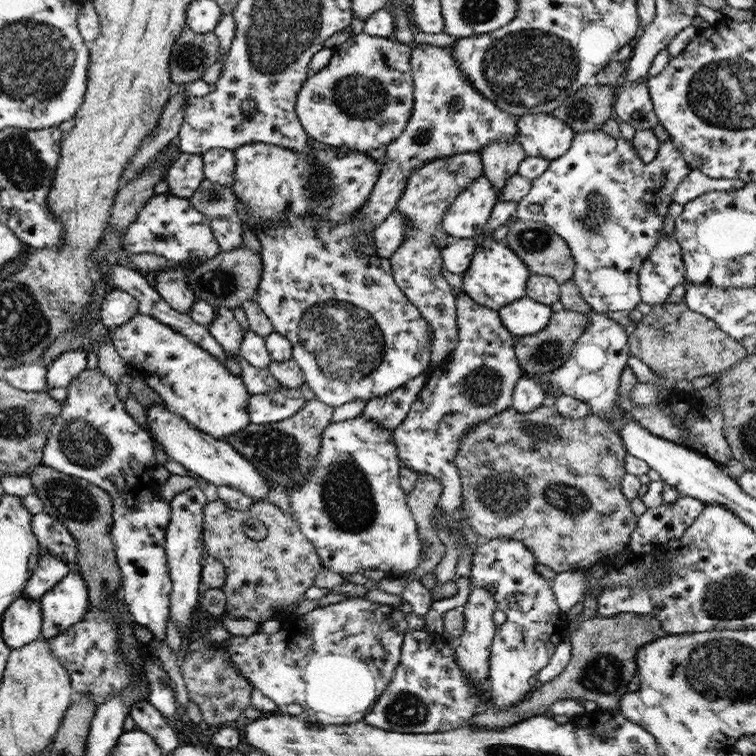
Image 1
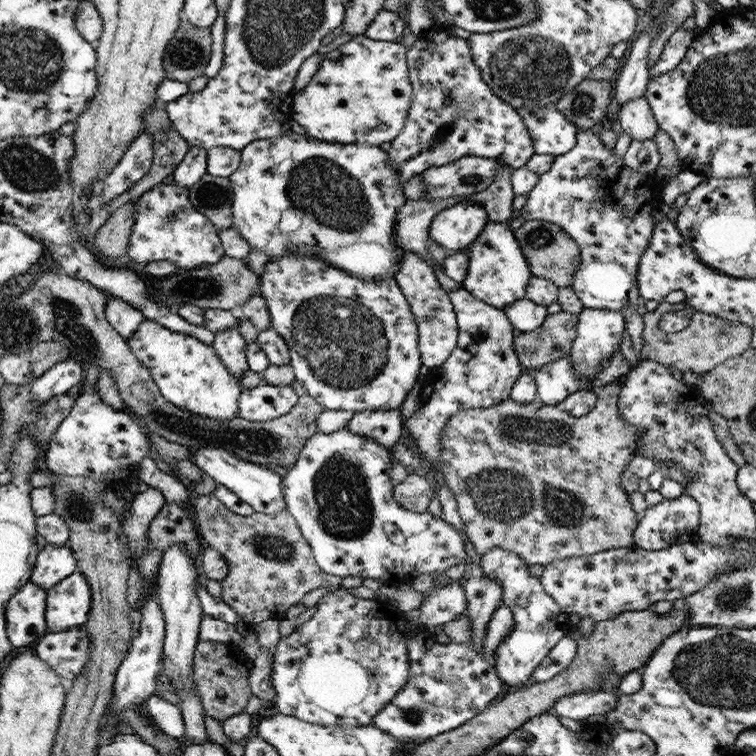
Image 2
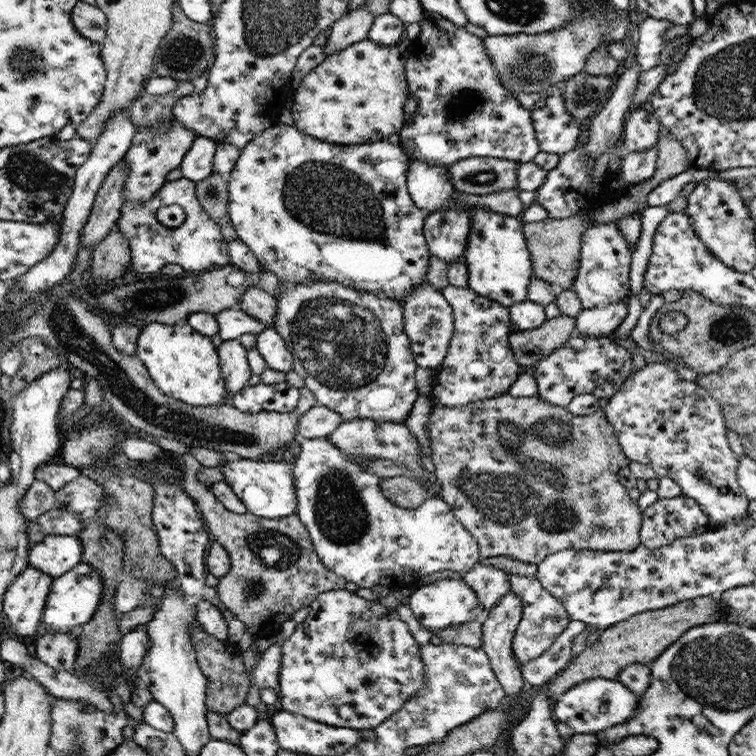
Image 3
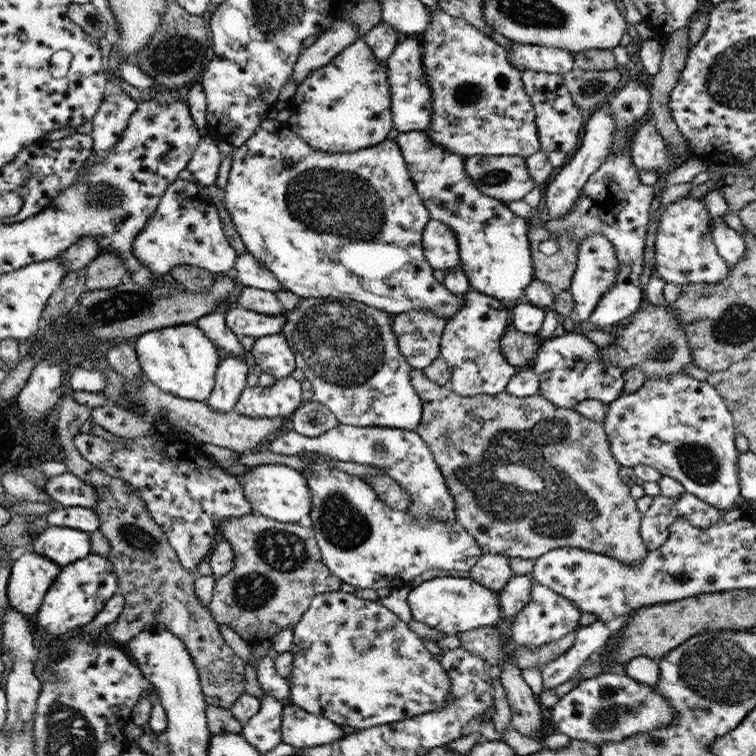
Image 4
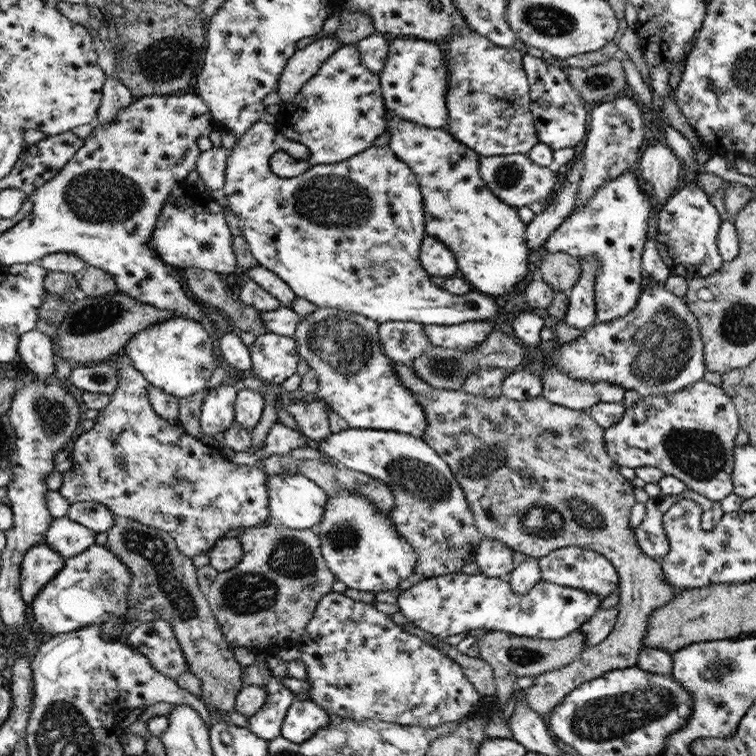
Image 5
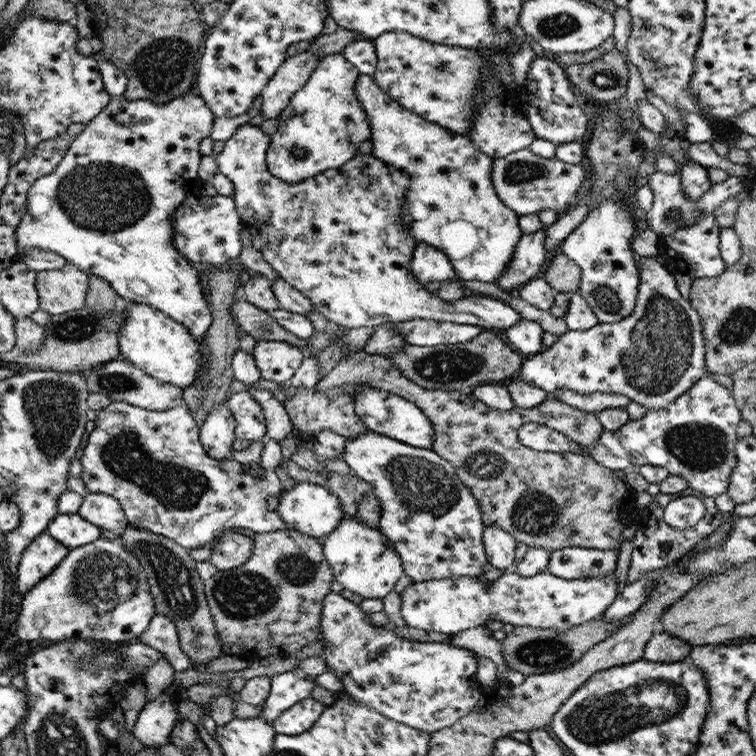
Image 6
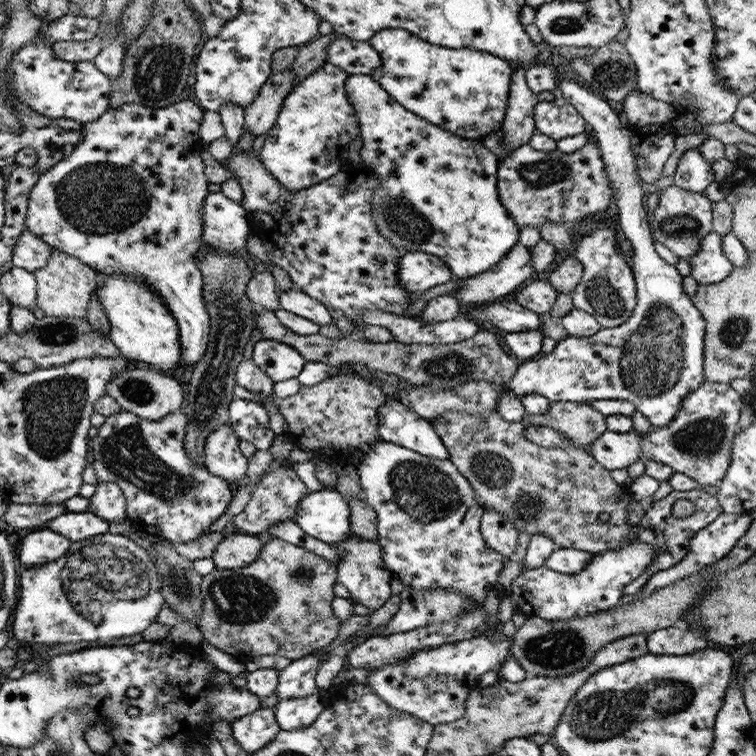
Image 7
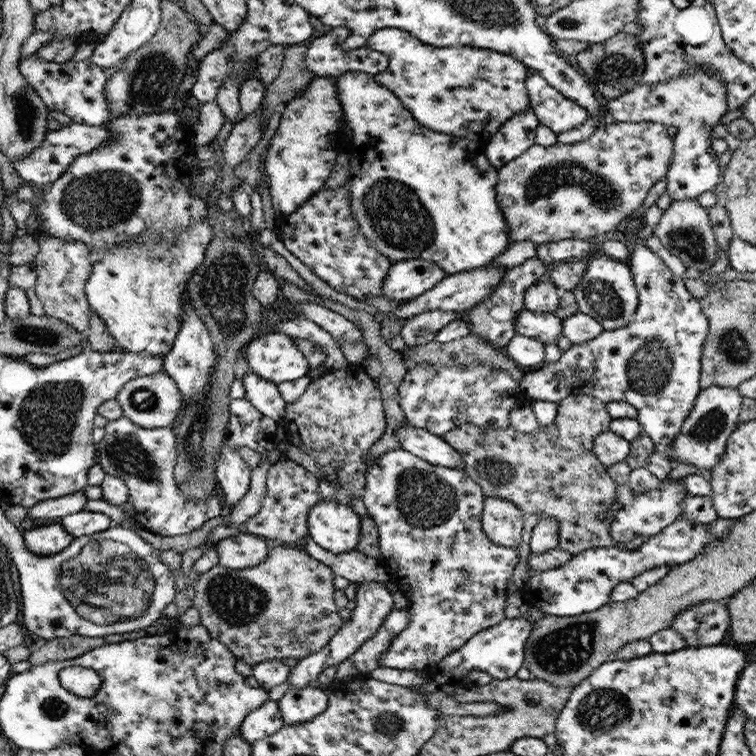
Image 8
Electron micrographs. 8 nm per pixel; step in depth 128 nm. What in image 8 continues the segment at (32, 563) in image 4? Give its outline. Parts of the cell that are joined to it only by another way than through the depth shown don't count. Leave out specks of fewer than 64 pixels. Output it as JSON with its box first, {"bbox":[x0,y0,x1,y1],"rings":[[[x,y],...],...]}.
{"bbox":[23,521,76,556],"rings":[[[57,521],[31,525],[31,529],[24,530],[23,533],[25,545],[38,556],[58,554],[68,549],[76,540],[75,536]]]}

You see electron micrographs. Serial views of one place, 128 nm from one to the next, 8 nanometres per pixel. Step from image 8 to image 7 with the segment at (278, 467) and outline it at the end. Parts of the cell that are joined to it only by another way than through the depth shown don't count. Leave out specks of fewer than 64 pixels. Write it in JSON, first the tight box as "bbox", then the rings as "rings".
{"bbox":[231,466,308,536],"rings":[[[292,466],[280,467],[270,471],[254,488],[251,499],[244,510],[233,517],[231,525],[239,528],[241,532],[258,536],[263,532],[267,532],[270,525],[275,525],[288,519],[295,522],[298,503],[308,493],[308,488],[296,475]]]}

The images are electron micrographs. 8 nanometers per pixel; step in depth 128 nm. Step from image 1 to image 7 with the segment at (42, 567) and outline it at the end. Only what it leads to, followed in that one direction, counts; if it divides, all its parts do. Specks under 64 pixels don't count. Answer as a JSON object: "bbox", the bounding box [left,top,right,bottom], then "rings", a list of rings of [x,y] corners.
{"bbox":[43,510,110,543],"rings":[[[85,510],[84,512],[66,511],[59,517],[45,523],[43,528],[65,535],[73,543],[106,534],[110,525],[98,515]]]}

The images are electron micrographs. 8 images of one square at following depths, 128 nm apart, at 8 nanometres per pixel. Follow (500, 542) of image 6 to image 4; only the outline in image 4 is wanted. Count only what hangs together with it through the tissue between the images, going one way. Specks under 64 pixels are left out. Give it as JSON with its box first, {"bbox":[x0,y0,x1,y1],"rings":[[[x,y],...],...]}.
{"bbox":[469,554,514,592],"rings":[[[483,554],[469,570],[469,577],[494,592],[501,591],[514,573],[509,557],[504,554]]]}

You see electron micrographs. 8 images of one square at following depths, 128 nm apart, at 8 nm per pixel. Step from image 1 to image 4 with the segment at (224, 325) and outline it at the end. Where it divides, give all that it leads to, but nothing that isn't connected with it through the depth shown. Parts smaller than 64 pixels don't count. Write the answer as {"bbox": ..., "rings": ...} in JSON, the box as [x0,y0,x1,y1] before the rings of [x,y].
{"bbox":[205,355,250,413],"rings":[[[224,355],[217,370],[217,386],[205,402],[206,406],[223,413],[231,411],[248,387],[246,376],[250,370],[244,359]]]}

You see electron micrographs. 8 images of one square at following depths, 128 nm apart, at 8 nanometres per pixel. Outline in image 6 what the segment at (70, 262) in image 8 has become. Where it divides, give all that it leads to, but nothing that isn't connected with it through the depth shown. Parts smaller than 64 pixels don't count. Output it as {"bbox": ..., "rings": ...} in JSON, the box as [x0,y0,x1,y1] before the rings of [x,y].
{"bbox":[36,262,89,316],"rings":[[[70,262],[58,270],[38,272],[36,286],[39,308],[52,316],[81,309],[86,305],[89,276]]]}

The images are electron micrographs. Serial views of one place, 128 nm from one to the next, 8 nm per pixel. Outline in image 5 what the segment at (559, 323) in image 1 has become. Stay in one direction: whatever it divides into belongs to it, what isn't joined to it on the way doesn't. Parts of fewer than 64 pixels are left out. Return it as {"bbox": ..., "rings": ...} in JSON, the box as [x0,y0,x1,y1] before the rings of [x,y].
{"bbox":[412,331,527,390],"rings":[[[494,331],[486,337],[485,342],[473,350],[452,350],[432,345],[422,356],[413,360],[412,368],[422,380],[434,388],[458,390],[461,388],[464,378],[468,375],[478,374],[478,370],[482,368],[517,370],[526,353],[527,348],[520,344],[516,338],[512,338],[512,335]]]}

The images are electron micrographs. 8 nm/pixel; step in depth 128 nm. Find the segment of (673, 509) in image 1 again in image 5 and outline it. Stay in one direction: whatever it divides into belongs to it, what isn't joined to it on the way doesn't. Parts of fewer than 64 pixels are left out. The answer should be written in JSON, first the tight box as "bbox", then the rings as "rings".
{"bbox":[635,489,724,561],"rings":[[[686,489],[682,494],[668,496],[660,493],[656,497],[650,497],[645,502],[647,508],[643,521],[635,528],[635,537],[638,546],[644,554],[650,555],[658,561],[666,556],[669,549],[669,540],[662,531],[662,518],[664,513],[679,500],[693,500],[701,506],[701,527],[704,530],[712,530],[723,517],[724,511],[720,508],[720,501],[716,502],[698,494],[693,490]]]}

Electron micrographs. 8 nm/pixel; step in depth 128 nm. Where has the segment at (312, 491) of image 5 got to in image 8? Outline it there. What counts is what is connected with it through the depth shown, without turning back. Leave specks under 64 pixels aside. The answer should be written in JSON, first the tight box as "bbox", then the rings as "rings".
{"bbox":[309,498,360,554],"rings":[[[322,498],[310,509],[309,537],[334,554],[351,551],[360,540],[360,518],[350,505]]]}

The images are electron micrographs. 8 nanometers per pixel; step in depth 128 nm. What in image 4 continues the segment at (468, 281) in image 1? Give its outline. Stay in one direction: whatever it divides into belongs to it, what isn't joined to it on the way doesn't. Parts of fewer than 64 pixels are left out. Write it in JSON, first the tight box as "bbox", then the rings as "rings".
{"bbox":[395,131,534,305],"rings":[[[410,131],[400,133],[395,141],[402,157],[405,159],[412,181],[416,185],[416,191],[422,197],[423,205],[428,209],[431,218],[446,223],[457,236],[458,252],[461,258],[459,268],[468,277],[472,290],[510,305],[522,301],[525,288],[533,279],[532,272],[534,272],[527,233],[530,221],[514,214],[505,206],[504,202],[488,197],[478,191],[472,182],[472,178],[465,173],[466,158],[450,153],[444,147],[436,145],[436,142],[426,135],[426,132]]]}

